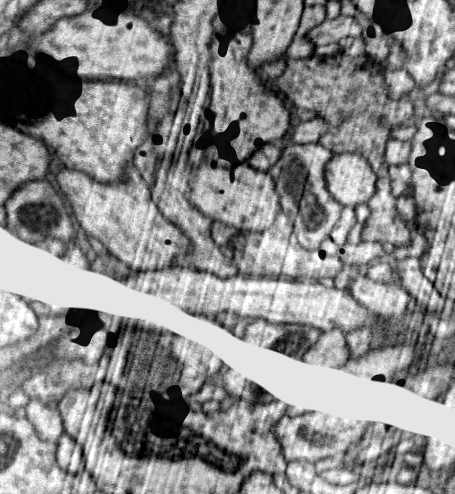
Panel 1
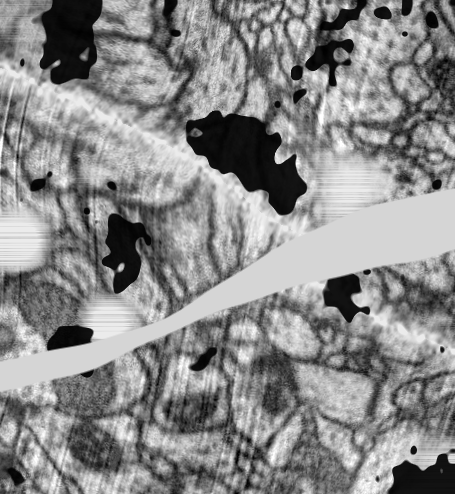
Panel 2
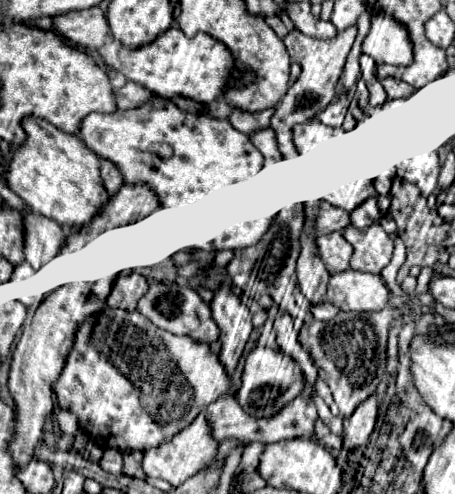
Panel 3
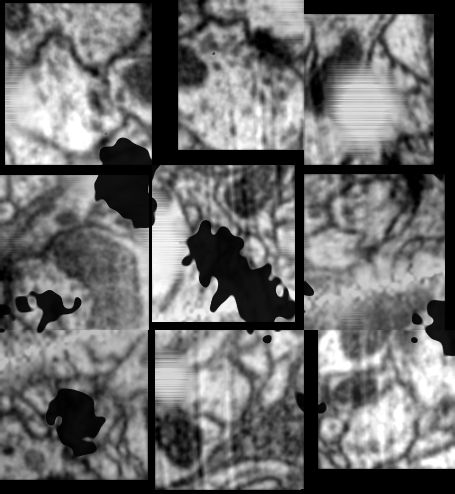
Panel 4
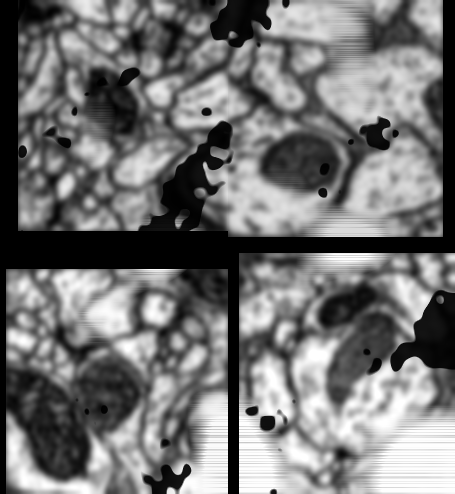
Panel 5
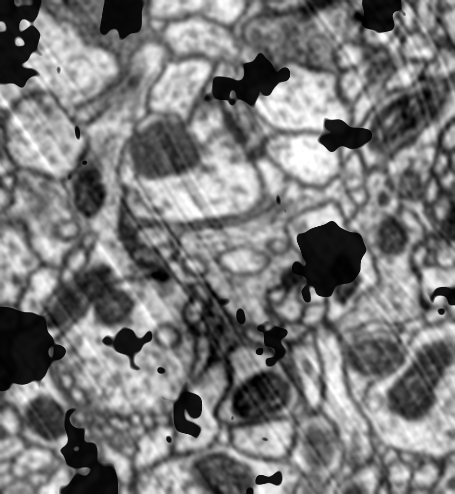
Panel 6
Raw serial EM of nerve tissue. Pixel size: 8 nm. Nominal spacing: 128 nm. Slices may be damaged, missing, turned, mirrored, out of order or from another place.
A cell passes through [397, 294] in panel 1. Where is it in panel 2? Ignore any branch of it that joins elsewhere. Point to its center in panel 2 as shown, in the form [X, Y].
[287, 332]

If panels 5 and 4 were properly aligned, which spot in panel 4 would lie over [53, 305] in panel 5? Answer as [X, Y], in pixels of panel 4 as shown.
[401, 223]

